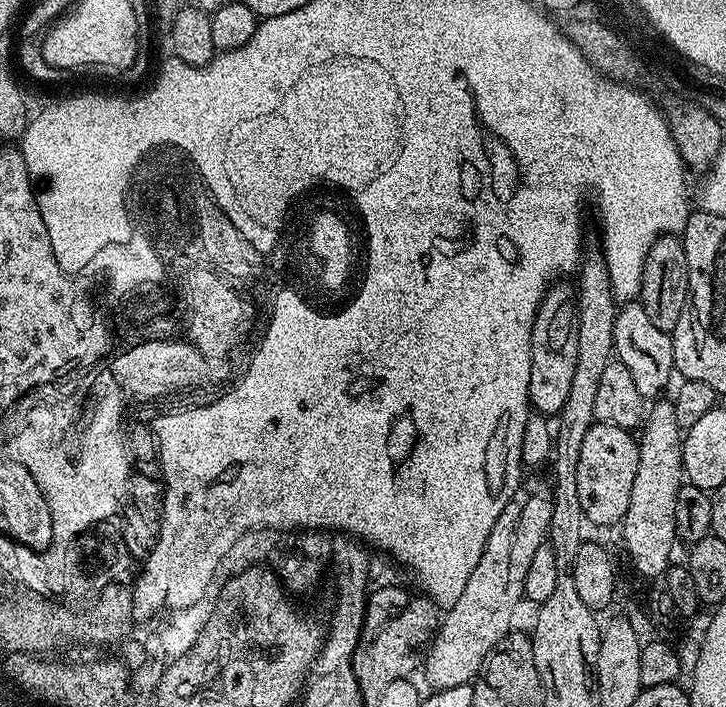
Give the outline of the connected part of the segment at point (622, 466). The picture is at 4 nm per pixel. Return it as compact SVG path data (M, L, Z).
M593 423L590 430L586 430L586 438L582 441L582 450L578 453L578 502L582 502L584 519L589 525L591 524L616 524L623 521L626 514L626 506L630 506L630 489L634 487L634 474L638 471L638 450L640 449L637 437L627 428L610 426L609 424Z

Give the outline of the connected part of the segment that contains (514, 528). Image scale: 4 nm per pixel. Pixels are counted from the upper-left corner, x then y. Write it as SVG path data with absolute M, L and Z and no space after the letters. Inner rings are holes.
M525 479L512 495L512 500L506 502L502 514L498 514L498 522L494 522L494 530L490 530L490 538L486 538L486 546L482 550L482 558L478 558L478 566L474 566L474 574L470 574L470 579L460 585L459 594L447 605L448 613L443 613L440 626L430 641L422 672L424 668L433 689L472 684L479 677L480 669L484 667L484 660L490 654L490 650L494 650L494 646L502 642L507 632L513 631L512 615L516 612L516 603L521 603L524 595L526 570L538 551L538 546L546 542L551 513L552 485L547 479Z

